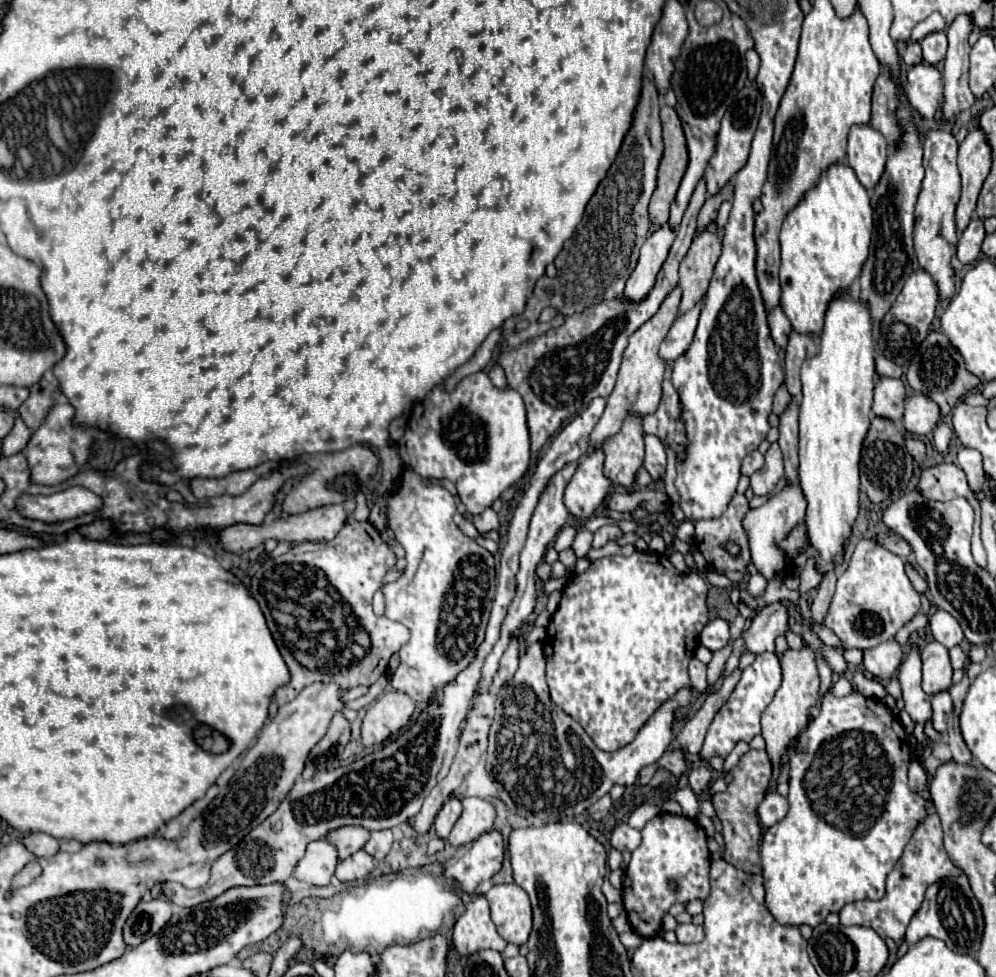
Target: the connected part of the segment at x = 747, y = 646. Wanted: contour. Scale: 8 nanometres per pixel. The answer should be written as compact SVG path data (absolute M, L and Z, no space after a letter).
M781 603L767 605L753 617L751 627L743 633L743 649L753 655L775 651L775 637L785 635L785 631L789 631L787 609Z

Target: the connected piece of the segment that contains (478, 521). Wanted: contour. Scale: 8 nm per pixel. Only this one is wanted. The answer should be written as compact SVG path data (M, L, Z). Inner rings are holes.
M489 507L477 515L473 515L473 523L479 531L489 531L489 529L497 529L499 521L497 521L497 513Z

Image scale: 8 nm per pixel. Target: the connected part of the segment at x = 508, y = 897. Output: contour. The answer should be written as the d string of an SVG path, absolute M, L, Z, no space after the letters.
M501 883L501 885L493 885L487 891L487 901L491 905L491 919L497 925L499 935L515 945L523 945L529 939L531 933L531 903L527 893L517 885L517 883Z

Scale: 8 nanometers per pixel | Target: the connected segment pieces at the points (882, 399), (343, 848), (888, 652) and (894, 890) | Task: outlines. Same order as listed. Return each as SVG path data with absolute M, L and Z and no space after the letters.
M879 377L879 381L875 383L873 413L879 417L899 421L903 417L903 399L905 399L905 385L901 379Z
M343 825L341 829L333 829L325 835L325 841L333 843L337 847L339 859L347 859L355 851L363 849L363 845L369 841L369 831L361 829L361 825Z
M889 639L873 649L863 649L863 667L871 671L879 681L887 681L891 675L897 673L903 659L901 645L895 639Z
M931 809L929 815L919 823L915 829L909 845L905 847L903 857L895 865L895 869L887 877L887 893L879 901L855 901L845 905L839 911L841 925L861 925L861 927L871 927L879 937L891 937L895 943L901 943L905 937L905 927L915 915L915 911L921 907L921 901L925 897L925 891L929 885L943 877L959 875L961 869L953 865L949 855L945 853L943 847L943 831L939 823L939 815Z

